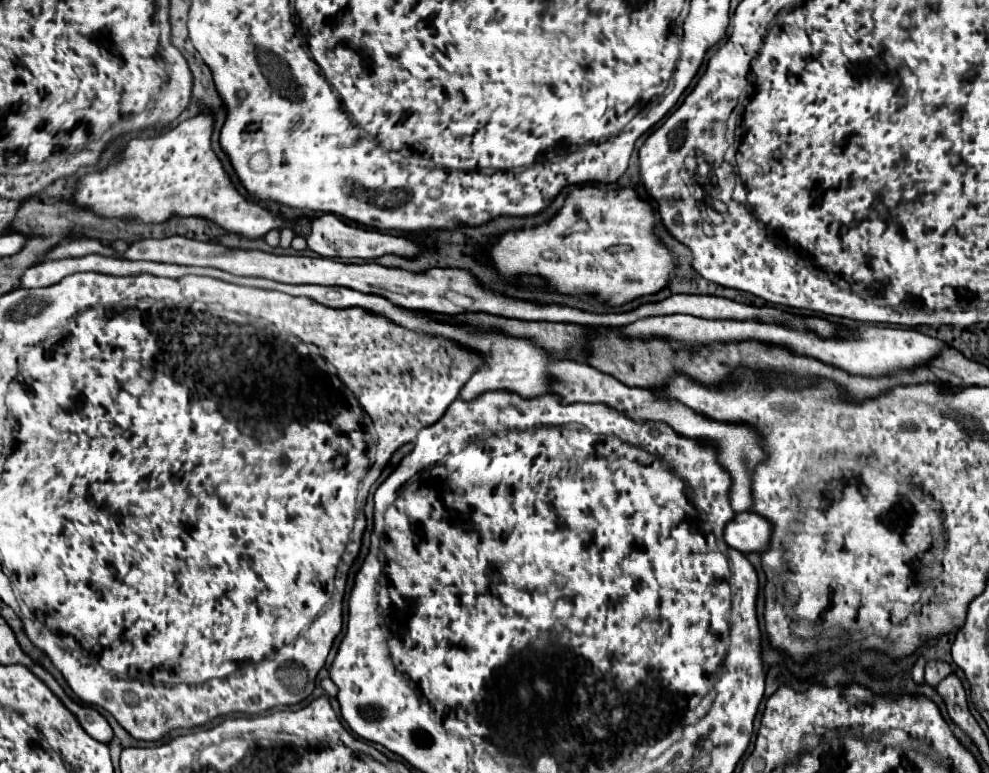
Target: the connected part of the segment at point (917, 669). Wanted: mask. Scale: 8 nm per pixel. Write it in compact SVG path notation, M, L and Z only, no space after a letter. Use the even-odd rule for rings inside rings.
M919 656L911 670L912 679L918 685L923 685L925 683L925 680L924 680L925 664L926 664L926 661L925 661L924 657Z

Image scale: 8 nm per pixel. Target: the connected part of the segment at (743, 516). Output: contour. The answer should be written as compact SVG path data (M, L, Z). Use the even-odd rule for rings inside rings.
M737 513L725 527L725 541L729 547L751 553L765 551L771 539L771 523L757 513Z

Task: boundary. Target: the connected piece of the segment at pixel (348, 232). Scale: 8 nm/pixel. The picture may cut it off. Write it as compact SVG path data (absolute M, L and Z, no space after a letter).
M321 215L311 219L311 231L309 235L305 235L307 247L321 255L321 257L329 257L329 259L377 259L385 253L401 253L403 257L411 257L413 253L417 253L417 245L413 245L413 241L405 239L405 237L395 237L395 235L387 235L387 233L379 233L379 231L369 231L363 227L353 227L347 225L345 221L341 221L337 215Z

